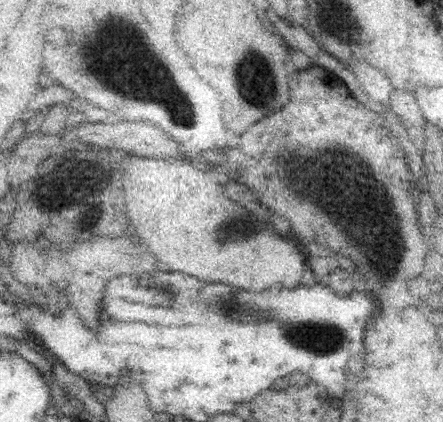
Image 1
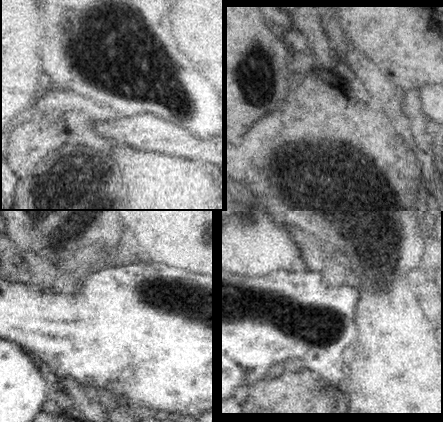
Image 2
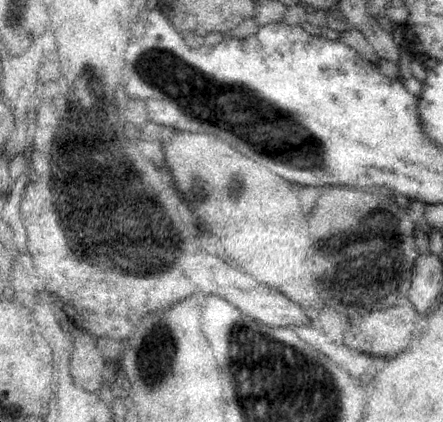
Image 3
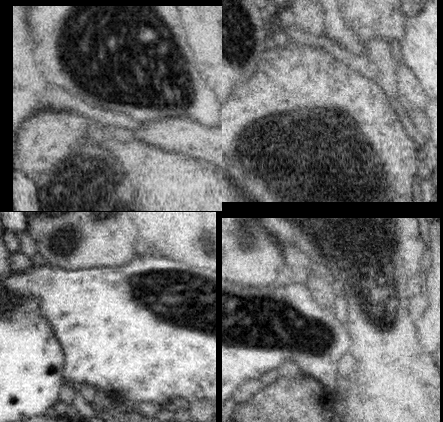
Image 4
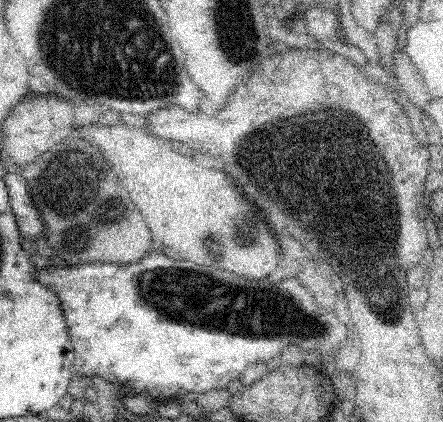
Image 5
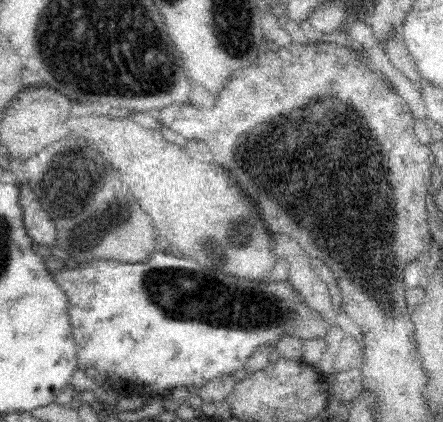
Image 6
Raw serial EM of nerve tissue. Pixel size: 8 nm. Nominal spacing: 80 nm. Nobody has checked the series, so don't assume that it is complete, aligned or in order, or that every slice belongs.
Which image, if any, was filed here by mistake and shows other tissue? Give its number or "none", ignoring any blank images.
none

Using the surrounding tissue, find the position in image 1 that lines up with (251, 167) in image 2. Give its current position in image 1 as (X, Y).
(246, 160)

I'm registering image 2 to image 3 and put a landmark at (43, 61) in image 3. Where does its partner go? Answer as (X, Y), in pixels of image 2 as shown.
(430, 299)

